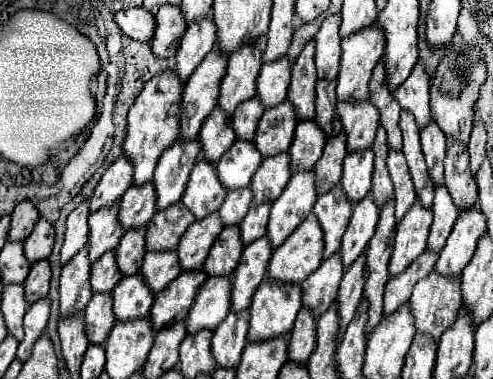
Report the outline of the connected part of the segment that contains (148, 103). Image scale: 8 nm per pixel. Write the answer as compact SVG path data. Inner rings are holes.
M166 69L152 77L136 97L128 113L128 135L124 139L124 155L134 163L134 185L144 185L152 179L158 157L178 139L178 101L182 101L182 81L174 69Z

